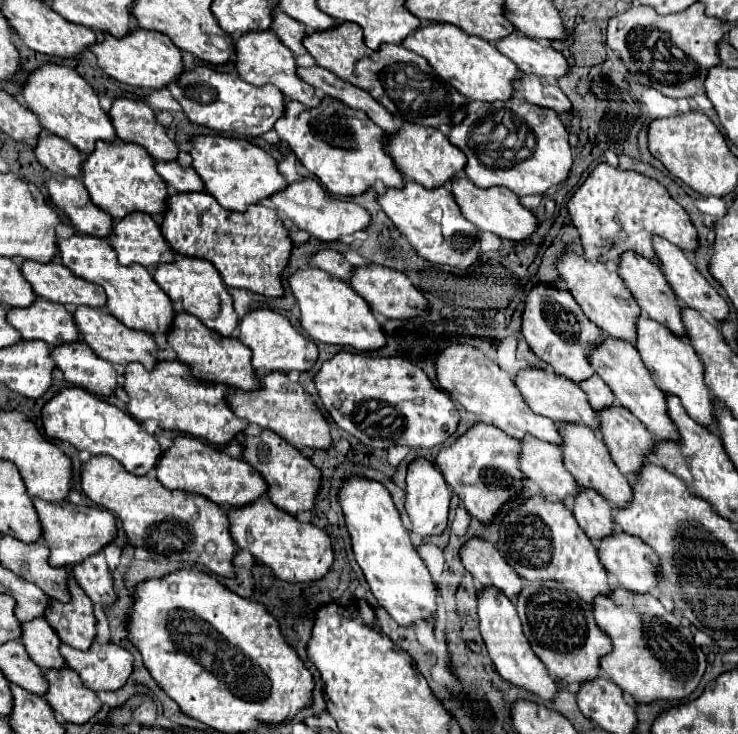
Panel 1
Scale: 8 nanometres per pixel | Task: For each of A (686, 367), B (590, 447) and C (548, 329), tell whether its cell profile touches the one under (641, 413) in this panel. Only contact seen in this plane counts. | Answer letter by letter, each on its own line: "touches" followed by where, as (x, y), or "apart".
A: touches (648, 371)
B: apart
C: touches (588, 353)

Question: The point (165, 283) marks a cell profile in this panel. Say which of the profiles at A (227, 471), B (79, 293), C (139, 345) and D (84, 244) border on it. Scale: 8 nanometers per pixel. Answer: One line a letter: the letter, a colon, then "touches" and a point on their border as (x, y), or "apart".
A: apart
B: apart
C: apart
D: touches (161, 289)

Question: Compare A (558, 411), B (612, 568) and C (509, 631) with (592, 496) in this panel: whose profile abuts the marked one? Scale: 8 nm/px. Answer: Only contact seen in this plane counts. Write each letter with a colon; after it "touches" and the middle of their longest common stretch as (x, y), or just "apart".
A: apart
B: touches (604, 537)
C: apart

